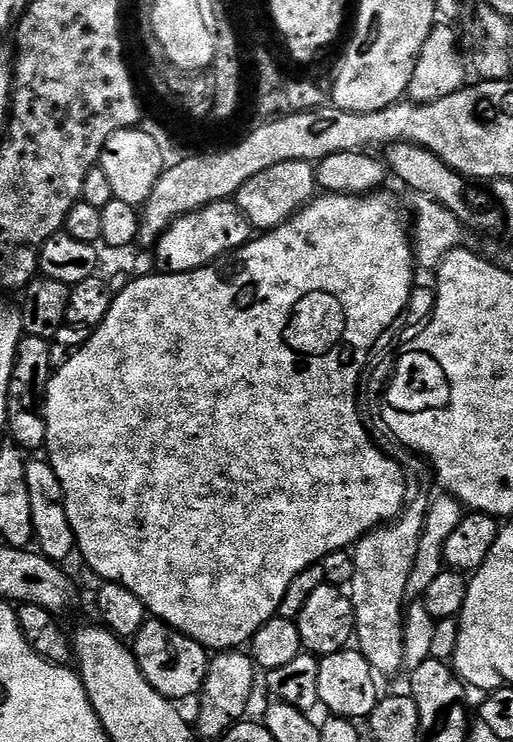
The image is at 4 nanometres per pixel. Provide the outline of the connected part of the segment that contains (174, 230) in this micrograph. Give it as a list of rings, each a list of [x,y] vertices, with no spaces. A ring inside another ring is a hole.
[[[231,199],[219,200],[196,212],[179,216],[170,224],[154,245],[156,262],[168,272],[193,272],[236,251],[253,239],[253,236],[252,223],[242,214],[238,205]]]

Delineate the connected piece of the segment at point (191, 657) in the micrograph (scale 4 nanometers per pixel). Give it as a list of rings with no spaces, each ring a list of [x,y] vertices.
[[[145,620],[142,630],[131,641],[130,647],[136,653],[136,661],[142,674],[167,700],[181,702],[187,696],[195,697],[204,687],[208,673],[209,649],[190,638],[185,632],[172,628],[162,620]]]

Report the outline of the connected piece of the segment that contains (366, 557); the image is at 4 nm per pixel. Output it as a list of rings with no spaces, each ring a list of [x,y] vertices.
[[[419,523],[409,528],[392,527],[396,526],[381,526],[356,541],[354,578],[350,585],[352,604],[356,608],[355,643],[372,669],[380,674],[396,672],[404,664],[404,591],[406,582],[410,582],[410,570],[414,570],[421,529]]]

